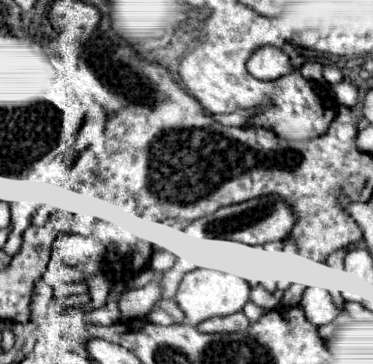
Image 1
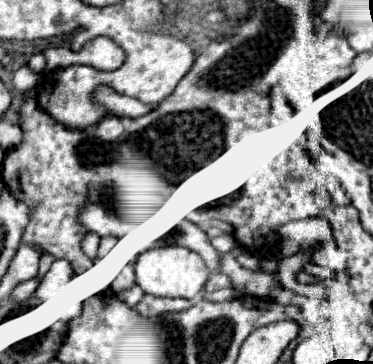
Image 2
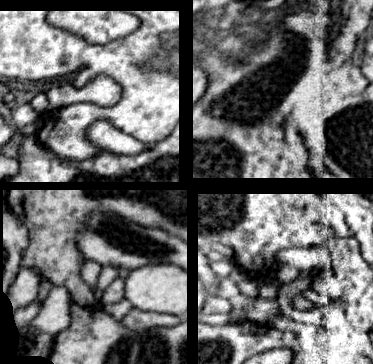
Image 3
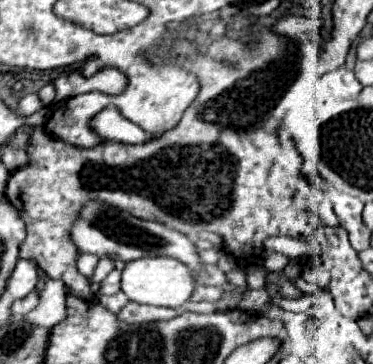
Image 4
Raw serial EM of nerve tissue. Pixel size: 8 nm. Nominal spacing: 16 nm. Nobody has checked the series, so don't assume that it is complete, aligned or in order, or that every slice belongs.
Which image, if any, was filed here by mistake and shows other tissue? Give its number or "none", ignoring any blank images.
none

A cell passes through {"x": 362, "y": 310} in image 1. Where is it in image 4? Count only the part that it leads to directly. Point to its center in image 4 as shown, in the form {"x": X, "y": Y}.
{"x": 21, "y": 308}

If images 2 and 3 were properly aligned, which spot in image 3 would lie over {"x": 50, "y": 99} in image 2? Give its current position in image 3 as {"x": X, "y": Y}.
{"x": 50, "y": 135}

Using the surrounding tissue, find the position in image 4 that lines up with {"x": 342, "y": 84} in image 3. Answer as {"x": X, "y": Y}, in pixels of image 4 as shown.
{"x": 336, "y": 89}

